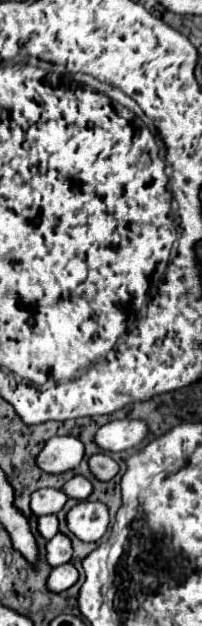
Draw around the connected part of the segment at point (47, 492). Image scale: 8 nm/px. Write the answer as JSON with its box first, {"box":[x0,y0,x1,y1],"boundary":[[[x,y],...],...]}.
{"box":[30,489,68,517],"boundary":[[[38,489],[32,493],[32,501],[30,501],[30,507],[32,511],[42,517],[42,515],[50,515],[50,513],[58,513],[64,503],[68,501],[66,493],[60,491],[60,489]]]}

